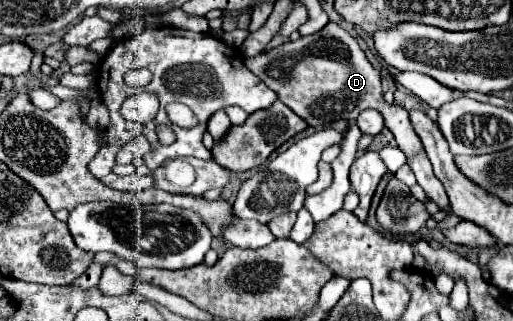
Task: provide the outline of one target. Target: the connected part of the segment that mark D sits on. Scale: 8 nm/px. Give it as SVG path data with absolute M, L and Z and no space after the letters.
M330 21L322 31L308 37L300 37L298 41L302 43L284 43L258 57L244 59L244 63L256 77L266 83L266 87L270 87L278 95L284 105L288 105L312 127L320 127L338 119L350 121L356 119L358 113L364 109L376 109L384 115L386 127L394 133L398 147L406 155L414 155L422 149L418 135L410 127L408 111L382 101L380 73L370 65L364 51L346 29Z

